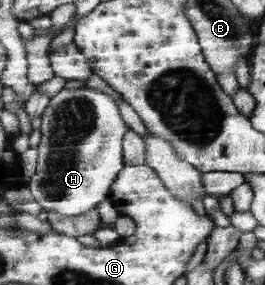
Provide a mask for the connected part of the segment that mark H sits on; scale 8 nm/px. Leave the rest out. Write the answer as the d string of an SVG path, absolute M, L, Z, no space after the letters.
M63 88L52 97L51 103L41 118L40 164L37 166L37 174L27 185L33 199L46 212L57 211L69 217L83 215L95 209L101 201L110 198L113 183L116 183L120 172L126 166L124 138L130 128L121 117L117 101L107 93L92 88Z

